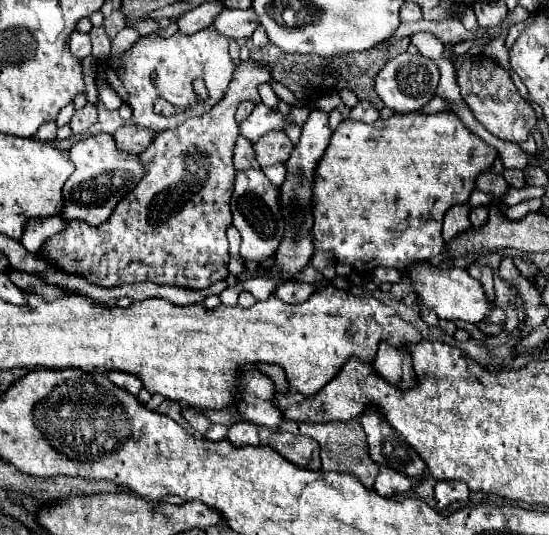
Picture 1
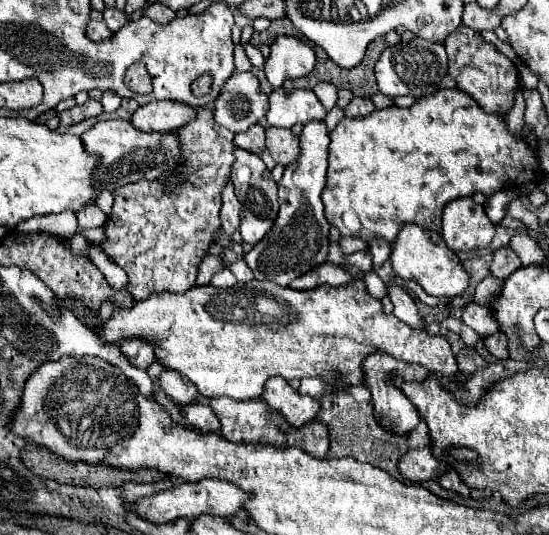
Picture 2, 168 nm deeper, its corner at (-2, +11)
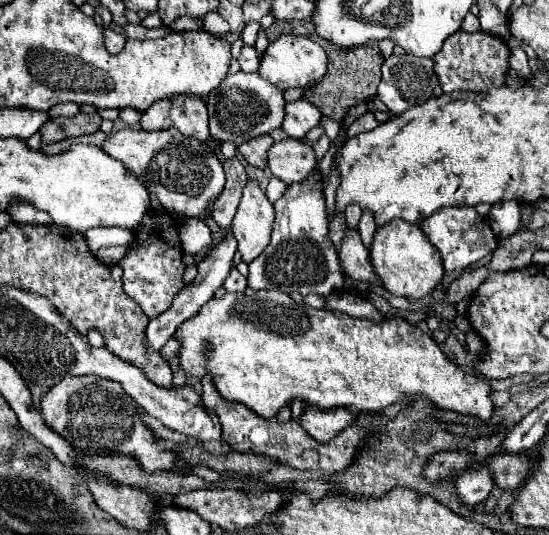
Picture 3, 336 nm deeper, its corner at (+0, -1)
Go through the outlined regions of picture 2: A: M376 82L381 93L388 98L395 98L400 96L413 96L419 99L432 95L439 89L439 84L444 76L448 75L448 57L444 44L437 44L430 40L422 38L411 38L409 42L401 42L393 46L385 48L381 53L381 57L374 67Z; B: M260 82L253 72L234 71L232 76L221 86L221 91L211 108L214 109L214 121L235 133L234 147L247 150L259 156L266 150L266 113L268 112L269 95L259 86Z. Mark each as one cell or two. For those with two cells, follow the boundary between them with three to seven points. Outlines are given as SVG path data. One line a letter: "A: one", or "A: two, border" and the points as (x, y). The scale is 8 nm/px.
A: one
B: two, border (262, 122), (257, 122), (244, 131), (235, 134)

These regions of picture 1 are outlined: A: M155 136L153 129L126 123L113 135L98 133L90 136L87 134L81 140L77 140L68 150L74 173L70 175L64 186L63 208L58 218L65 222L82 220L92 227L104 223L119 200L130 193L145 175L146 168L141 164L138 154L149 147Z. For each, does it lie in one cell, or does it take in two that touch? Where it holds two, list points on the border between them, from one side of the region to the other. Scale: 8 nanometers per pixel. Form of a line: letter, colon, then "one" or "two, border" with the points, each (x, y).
A: two, border (113, 135), (115, 144), (121, 150), (137, 154)

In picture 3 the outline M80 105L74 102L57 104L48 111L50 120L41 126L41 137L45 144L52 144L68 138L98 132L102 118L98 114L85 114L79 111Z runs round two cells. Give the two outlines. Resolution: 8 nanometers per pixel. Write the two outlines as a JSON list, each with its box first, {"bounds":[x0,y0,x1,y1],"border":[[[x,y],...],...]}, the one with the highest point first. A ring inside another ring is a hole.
[{"bounds":[48,102,80,117],"border":[[[66,102],[64,104],[57,104],[53,106],[51,110],[48,111],[49,117],[70,117],[78,114],[80,105],[75,104],[74,102]]]},{"bounds":[41,112,102,144],"border":[[[79,112],[70,117],[53,117],[41,126],[41,137],[45,144],[98,132],[102,118],[98,114]]]}]

